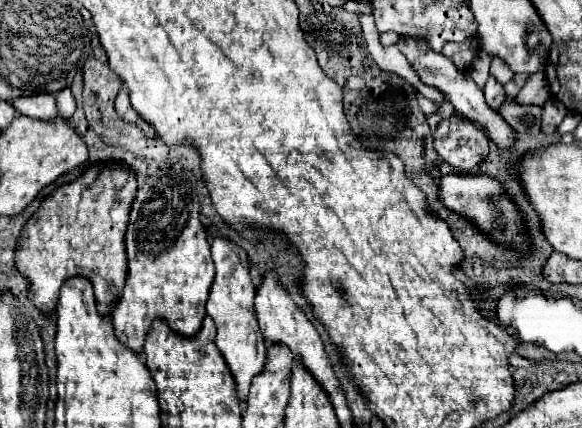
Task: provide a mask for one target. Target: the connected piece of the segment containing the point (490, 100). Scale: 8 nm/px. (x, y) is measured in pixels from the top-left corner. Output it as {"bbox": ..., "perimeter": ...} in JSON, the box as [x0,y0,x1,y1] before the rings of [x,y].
{"bbox":[483,76,507,110],"perimeter":[[[489,76],[489,80],[487,80],[483,92],[485,92],[485,100],[487,100],[487,104],[489,104],[493,110],[497,110],[497,108],[505,102],[505,98],[507,98],[503,86],[501,86],[493,76]]]}

